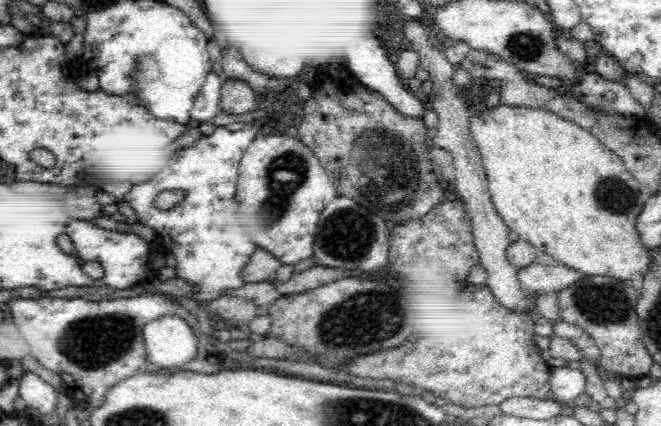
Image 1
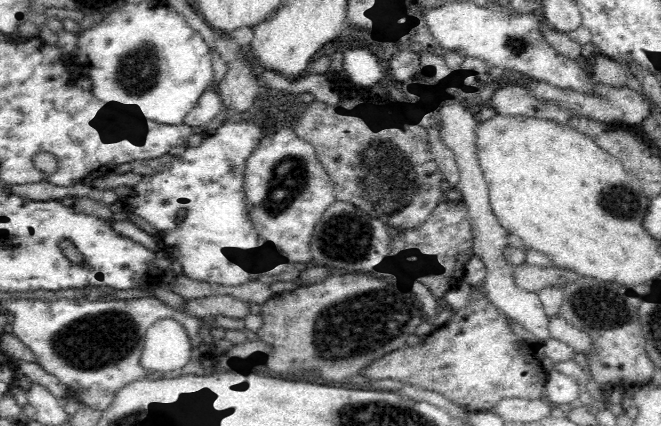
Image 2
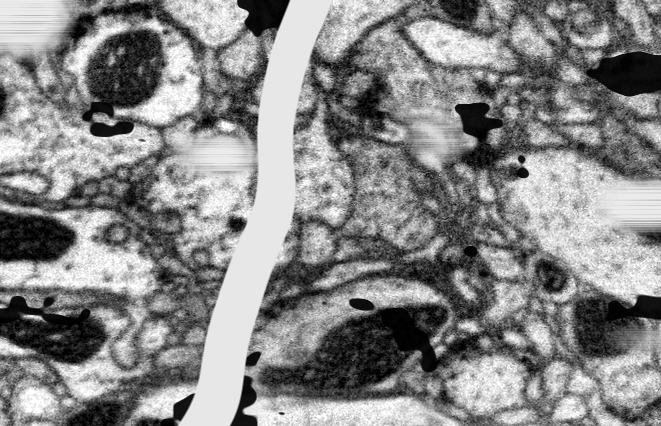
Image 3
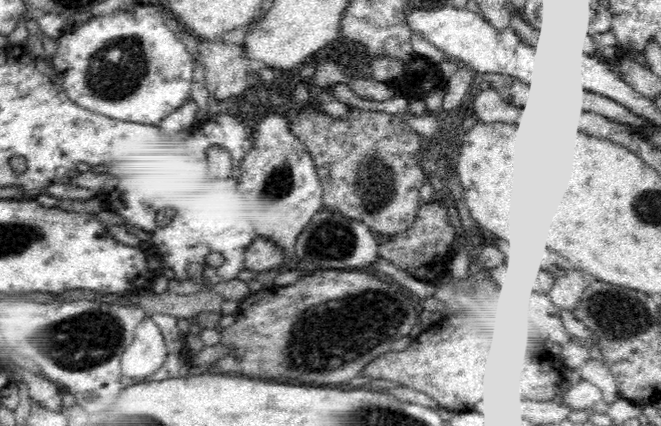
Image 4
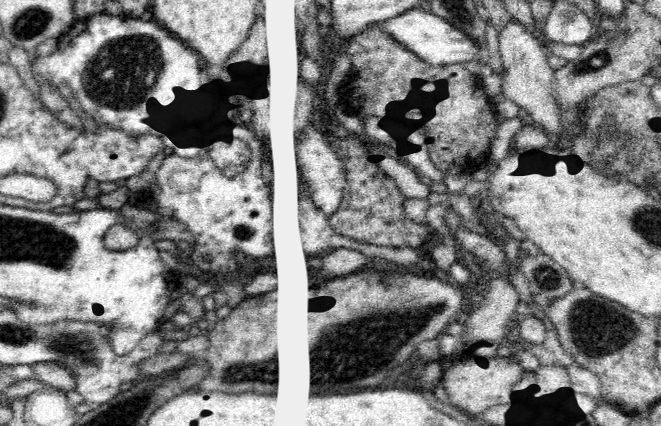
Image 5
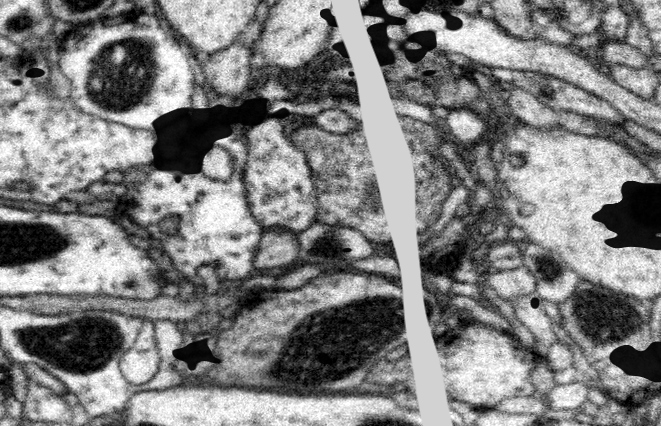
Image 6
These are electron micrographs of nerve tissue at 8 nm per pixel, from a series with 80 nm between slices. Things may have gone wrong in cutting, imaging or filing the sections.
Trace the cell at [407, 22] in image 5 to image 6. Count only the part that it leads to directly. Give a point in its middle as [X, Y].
[480, 39]

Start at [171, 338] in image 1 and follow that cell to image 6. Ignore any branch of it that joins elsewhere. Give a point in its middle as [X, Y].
[138, 365]

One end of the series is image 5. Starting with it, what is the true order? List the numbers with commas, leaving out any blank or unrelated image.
5, 3, 6, 4, 2, 1

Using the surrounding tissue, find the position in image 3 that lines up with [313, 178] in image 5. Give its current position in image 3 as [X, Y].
[324, 185]

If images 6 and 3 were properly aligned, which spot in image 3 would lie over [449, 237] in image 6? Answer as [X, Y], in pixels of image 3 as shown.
[456, 245]

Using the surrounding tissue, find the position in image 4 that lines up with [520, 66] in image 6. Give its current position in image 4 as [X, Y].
[495, 68]

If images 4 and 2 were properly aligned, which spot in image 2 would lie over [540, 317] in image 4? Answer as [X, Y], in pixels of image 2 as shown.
[523, 316]

